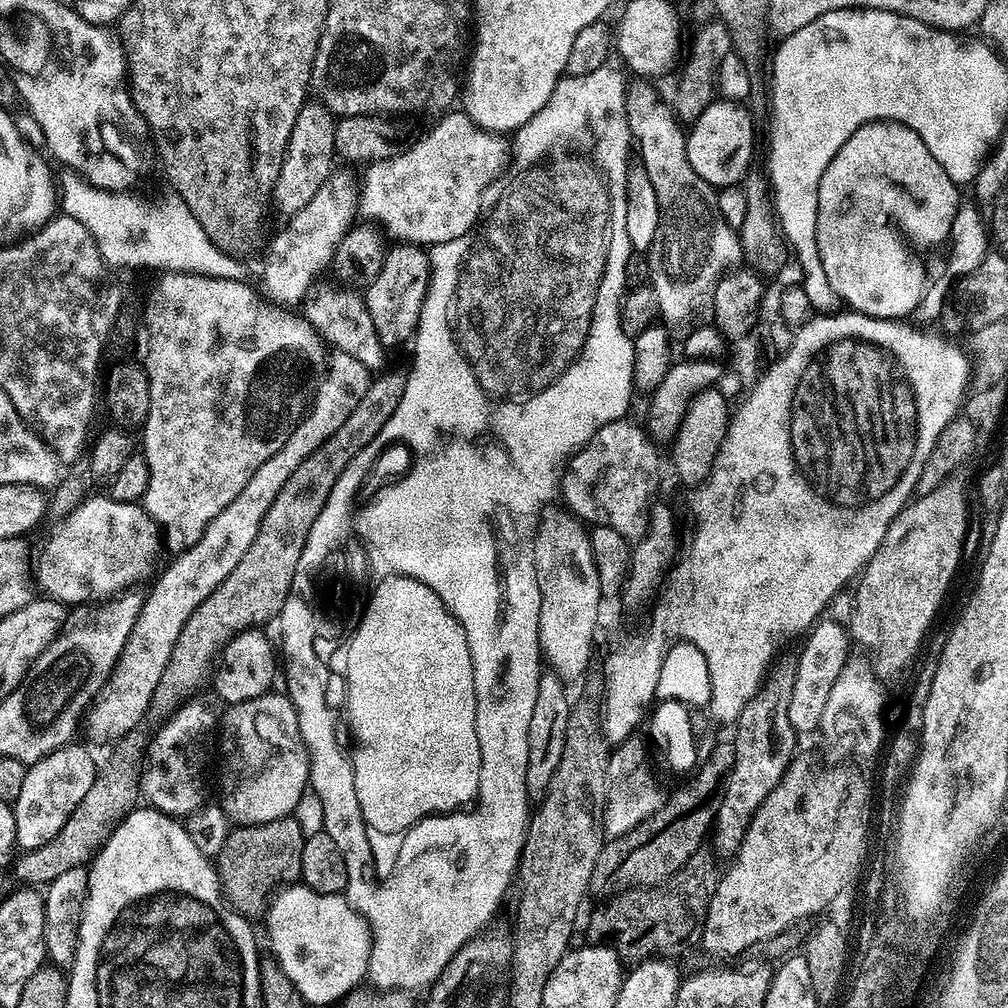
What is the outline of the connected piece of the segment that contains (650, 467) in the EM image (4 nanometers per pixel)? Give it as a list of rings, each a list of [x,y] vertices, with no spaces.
[[[630,418],[615,420],[596,429],[587,442],[567,457],[558,480],[558,492],[573,516],[580,517],[585,525],[606,524],[618,533],[636,541],[647,528],[647,506],[660,476],[660,456],[647,434]]]

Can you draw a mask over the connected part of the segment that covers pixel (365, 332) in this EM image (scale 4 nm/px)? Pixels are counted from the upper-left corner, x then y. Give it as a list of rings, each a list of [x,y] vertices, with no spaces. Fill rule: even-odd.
[[[338,290],[342,292],[320,292],[307,297],[302,312],[321,341],[333,344],[340,352],[349,356],[349,361],[369,370],[383,369],[386,345],[378,338],[378,330],[374,330],[374,322],[364,304],[363,295],[356,290]]]

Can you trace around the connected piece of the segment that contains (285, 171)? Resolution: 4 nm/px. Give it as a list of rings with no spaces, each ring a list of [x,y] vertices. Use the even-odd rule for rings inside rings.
[[[306,102],[294,122],[294,130],[290,134],[288,149],[282,162],[282,170],[278,174],[276,184],[272,187],[271,203],[284,218],[298,214],[314,194],[328,180],[334,171],[332,160],[336,155],[336,133],[338,131],[337,117],[333,116],[323,104]]]

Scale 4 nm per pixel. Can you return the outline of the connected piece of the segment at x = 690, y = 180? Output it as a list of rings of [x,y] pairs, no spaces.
[[[638,83],[640,84],[634,84],[628,92],[628,128],[632,132],[632,143],[635,151],[640,151],[639,167],[646,170],[646,178],[650,178],[650,182],[654,184],[654,194],[658,197],[658,230],[656,231],[656,237],[650,249],[650,285],[658,298],[659,317],[667,324],[669,329],[675,330],[675,328],[680,327],[683,329],[685,326],[693,323],[692,316],[698,315],[703,308],[704,311],[711,309],[712,303],[714,302],[715,287],[718,286],[720,277],[728,269],[741,263],[742,249],[740,247],[740,238],[737,229],[730,227],[722,218],[722,214],[718,214],[718,202],[716,201],[717,189],[708,184],[706,178],[698,178],[698,173],[690,167],[690,158],[686,158],[686,132],[683,127],[680,129],[679,122],[681,123],[681,121],[677,119],[671,107],[665,101],[664,104],[660,101],[659,94],[648,85],[651,83]]]

